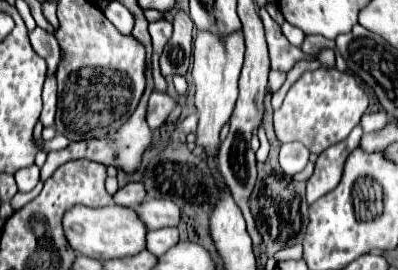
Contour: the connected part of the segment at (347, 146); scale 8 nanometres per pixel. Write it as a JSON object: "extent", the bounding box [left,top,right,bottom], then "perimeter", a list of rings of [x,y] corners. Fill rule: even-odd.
{"extent":[306,125,362,205],"perimeter":[[[356,125],[344,141],[328,147],[324,153],[318,155],[316,169],[306,185],[306,203],[308,205],[312,205],[314,201],[324,197],[338,185],[342,167],[344,167],[344,159],[350,155],[350,151],[354,151],[358,147],[360,137],[362,137],[362,127]]]}

